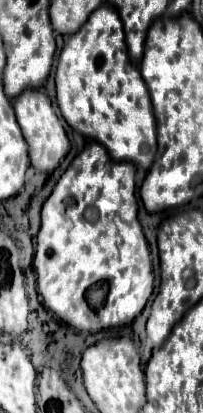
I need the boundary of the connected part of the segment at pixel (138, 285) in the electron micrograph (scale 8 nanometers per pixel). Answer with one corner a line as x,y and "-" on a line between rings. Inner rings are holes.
87,142
43,204
33,266
37,270
37,290
43,304
75,330
99,332
101,328
117,328
133,322
153,292
151,254
137,220
135,166
123,160
111,160
99,142
-
87,208
97,210
99,216
95,222
85,218

